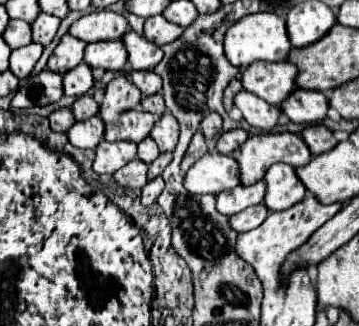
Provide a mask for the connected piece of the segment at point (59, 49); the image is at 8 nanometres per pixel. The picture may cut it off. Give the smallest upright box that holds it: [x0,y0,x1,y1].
[48,34,86,74]

